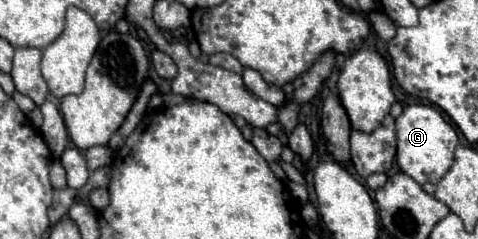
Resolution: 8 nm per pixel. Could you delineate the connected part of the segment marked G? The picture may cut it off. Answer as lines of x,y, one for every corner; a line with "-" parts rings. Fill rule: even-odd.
420,102
405,106
395,125
397,125
397,163
401,171
413,177
419,185
427,181
437,185
441,177
451,169
453,151
459,143
453,125
441,115
437,107

